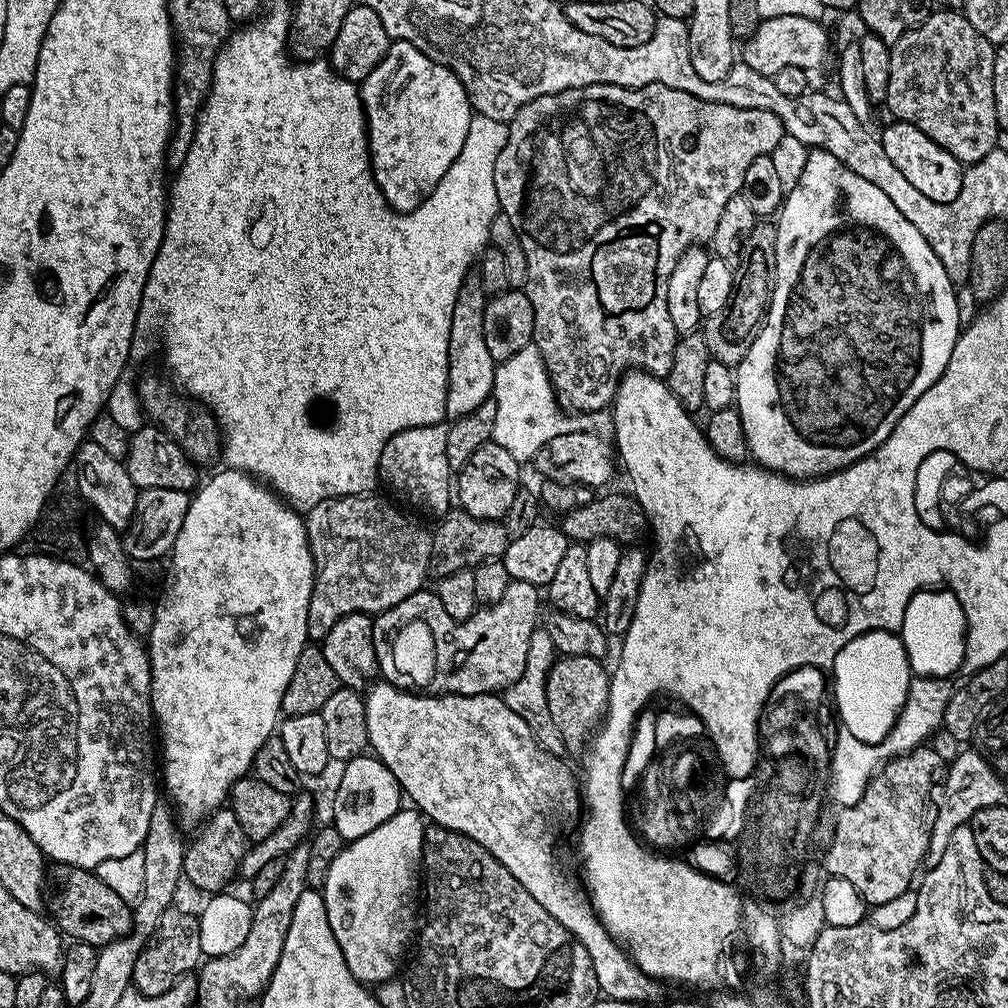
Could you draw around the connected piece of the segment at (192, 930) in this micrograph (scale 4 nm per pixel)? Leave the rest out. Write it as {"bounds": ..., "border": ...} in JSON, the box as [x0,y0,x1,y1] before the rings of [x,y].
{"bounds":[132,906,201,995],"border":[[[173,906],[164,911],[155,934],[149,938],[148,945],[140,953],[132,971],[132,984],[142,995],[160,995],[181,977],[187,977],[201,960],[199,919],[193,913],[191,916],[179,906]]]}

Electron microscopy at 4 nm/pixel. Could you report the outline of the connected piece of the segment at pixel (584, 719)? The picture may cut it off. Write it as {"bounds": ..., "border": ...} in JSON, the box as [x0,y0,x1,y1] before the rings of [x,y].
{"bounds":[545,656,610,749],"border":[[[560,656],[552,661],[545,682],[546,702],[550,718],[564,740],[565,749],[578,747],[584,740],[584,732],[591,733],[608,711],[610,672],[607,667],[604,669],[604,663],[603,659],[585,656]]]}

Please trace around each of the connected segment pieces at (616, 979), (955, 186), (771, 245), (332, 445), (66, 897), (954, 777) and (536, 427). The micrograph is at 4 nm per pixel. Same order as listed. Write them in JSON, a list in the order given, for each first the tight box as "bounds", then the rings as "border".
[{"bounds":[364,682,661,1006],"border":[[[376,682],[367,689],[364,696],[364,713],[366,714],[366,730],[368,731],[368,743],[371,751],[376,759],[382,761],[390,770],[390,774],[394,774],[394,778],[399,782],[403,795],[408,796],[413,805],[431,823],[438,824],[443,828],[449,828],[451,832],[462,834],[466,838],[474,838],[474,842],[478,842],[478,846],[482,846],[486,850],[490,850],[490,854],[494,854],[494,858],[498,858],[498,862],[502,862],[502,866],[506,866],[506,870],[510,870],[510,874],[514,874],[514,878],[518,878],[518,882],[522,882],[522,886],[526,886],[526,890],[530,890],[530,895],[539,902],[539,904],[550,913],[550,918],[558,918],[558,922],[562,922],[562,926],[566,926],[566,930],[570,930],[570,934],[574,934],[574,938],[578,942],[582,942],[582,946],[586,946],[586,954],[590,954],[590,962],[594,962],[594,974],[598,977],[598,986],[601,993],[609,1000],[629,1000],[637,1006],[644,1006],[651,1000],[656,1000],[660,996],[661,981],[647,976],[642,969],[639,968],[628,955],[627,951],[617,941],[613,940],[612,935],[607,928],[600,923],[600,917],[597,916],[595,908],[592,907],[589,899],[583,891],[576,889],[576,884],[572,880],[567,880],[560,873],[560,868],[556,865],[556,860],[552,857],[552,836],[548,833],[548,820],[544,816],[568,816],[576,807],[581,807],[582,792],[578,787],[578,776],[571,772],[566,765],[563,764],[561,757],[552,752],[548,752],[536,740],[534,733],[531,732],[530,726],[526,724],[518,716],[510,710],[510,706],[506,706],[506,702],[499,695],[489,694],[487,696],[454,696],[451,694],[421,694],[419,692],[405,692],[403,688],[396,688],[393,684],[387,682]]]},{"bounds":[878,120,964,204],"border":[[[902,120],[891,123],[885,126],[884,133],[879,133],[878,139],[882,150],[886,150],[886,158],[894,162],[898,174],[902,174],[902,178],[906,178],[906,182],[910,182],[918,194],[926,194],[926,198],[939,204],[954,202],[954,198],[958,198],[958,190],[962,190],[964,168],[961,162],[956,160],[954,154],[940,148],[918,127]]]},{"bounds":[702,222,776,369],"border":[[[757,222],[754,230],[742,242],[740,257],[734,261],[734,286],[730,302],[718,310],[718,314],[707,317],[702,324],[702,335],[708,347],[709,357],[724,363],[730,369],[743,362],[754,338],[760,332],[760,325],[768,311],[774,273],[776,270],[776,226],[772,222]]]},{"bounds":[132,4,508,510],"border":[[[276,4],[272,9],[269,7],[259,18],[243,25],[239,30],[233,31],[228,39],[224,41],[224,47],[216,54],[216,64],[212,67],[212,85],[208,88],[208,97],[204,99],[204,106],[200,110],[200,115],[196,118],[196,133],[190,142],[190,150],[186,154],[186,162],[174,173],[173,182],[170,184],[168,198],[168,219],[164,222],[164,237],[160,243],[158,254],[150,266],[148,281],[144,287],[144,296],[140,300],[140,309],[136,319],[136,335],[132,341],[133,353],[138,357],[148,356],[155,350],[156,344],[164,351],[164,364],[168,367],[168,372],[173,376],[179,387],[193,401],[199,402],[216,417],[222,433],[222,460],[229,468],[236,468],[239,472],[246,472],[250,476],[255,476],[257,480],[268,485],[277,496],[283,498],[291,507],[297,510],[307,510],[318,502],[329,500],[335,496],[362,496],[373,491],[372,488],[378,484],[377,472],[379,470],[379,453],[383,446],[392,435],[410,427],[426,426],[427,424],[437,424],[445,419],[446,410],[446,386],[448,385],[448,351],[450,350],[450,318],[454,314],[454,302],[458,298],[458,290],[462,282],[470,274],[471,266],[485,248],[489,247],[490,241],[488,231],[490,224],[496,216],[500,214],[497,202],[497,191],[494,185],[494,162],[506,146],[508,137],[508,124],[502,120],[486,118],[479,114],[473,115],[470,122],[470,130],[466,134],[466,142],[462,146],[462,154],[452,163],[450,173],[450,184],[452,180],[452,196],[440,196],[433,194],[428,199],[423,200],[418,208],[413,212],[395,212],[386,202],[382,190],[372,173],[372,155],[368,152],[368,123],[364,117],[364,103],[360,97],[359,87],[353,81],[346,80],[338,75],[331,68],[327,59],[306,60],[303,62],[290,61],[288,47],[288,30],[292,22],[293,9],[284,4]]]},{"bounds":[50,868,133,950],"border":[[[68,868],[65,873],[60,880],[56,897],[53,900],[51,897],[50,900],[54,923],[65,937],[73,936],[73,941],[99,950],[132,931],[133,905],[118,898],[118,894],[114,894],[114,890],[110,890],[110,886],[106,886],[106,882],[102,882],[102,878],[98,878],[95,871],[87,868]]]},{"bounds":[928,751,1004,868],"border":[[[983,751],[960,752],[956,761],[948,764],[948,779],[942,785],[942,795],[939,797],[938,818],[934,818],[934,830],[930,834],[930,846],[928,847],[928,868],[938,866],[943,852],[946,851],[946,842],[950,842],[954,830],[958,826],[969,823],[974,813],[980,808],[994,806],[1001,803],[1004,797],[1004,784],[999,772],[992,767],[991,760]]]},{"bounds":[491,343,585,462],"border":[[[535,343],[528,344],[518,354],[499,361],[494,374],[492,399],[498,402],[498,418],[494,418],[491,443],[503,446],[521,462],[531,461],[558,434],[579,432],[585,427],[585,417],[580,414],[565,414],[556,400],[556,392],[548,377],[544,359]]]}]

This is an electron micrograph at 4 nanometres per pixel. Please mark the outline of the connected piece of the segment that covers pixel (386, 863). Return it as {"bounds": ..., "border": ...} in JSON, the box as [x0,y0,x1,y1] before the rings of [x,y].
{"bounds":[322,807,425,986],"border":[[[401,807],[399,812],[382,822],[382,826],[370,830],[370,834],[362,834],[362,838],[345,843],[326,874],[322,891],[330,930],[334,930],[334,938],[338,938],[350,974],[365,986],[379,986],[385,980],[393,979],[408,943],[410,948],[417,935],[418,885],[422,880],[425,827],[425,817],[415,807]]]}

